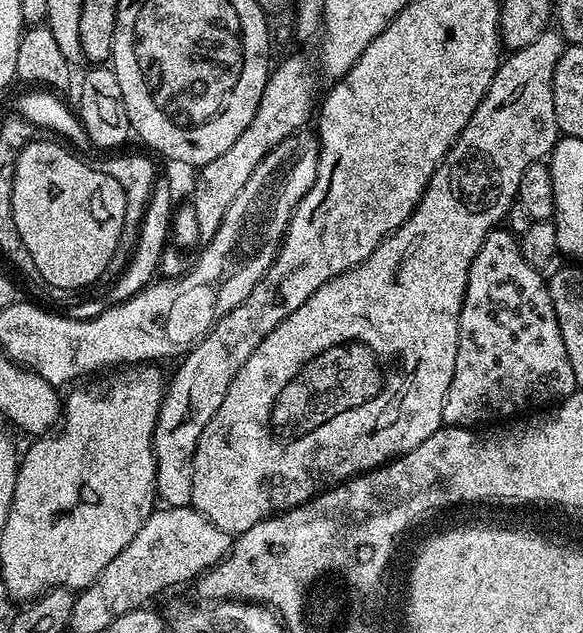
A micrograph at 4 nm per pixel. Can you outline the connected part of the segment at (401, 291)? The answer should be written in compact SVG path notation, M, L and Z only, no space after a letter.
M547 30L539 34L539 38L531 42L531 46L510 51L497 67L497 73L491 86L485 91L483 102L479 102L475 114L457 135L453 147L435 170L411 218L407 218L403 226L389 233L385 241L375 246L375 250L363 262L359 262L351 270L319 286L319 290L315 290L315 294L311 294L311 298L307 298L307 302L303 302L303 306L299 306L295 314L291 314L282 324L275 326L275 330L271 330L271 334L267 334L267 338L263 338L263 342L259 342L259 346L251 350L251 358L247 358L247 362L239 366L239 374L235 374L231 386L227 386L227 398L223 398L223 406L215 410L211 422L207 422L203 434L199 434L199 446L195 446L193 459L192 507L202 512L215 526L219 526L219 530L230 534L246 532L260 520L267 520L274 514L290 512L292 508L298 508L300 504L306 504L308 500L312 500L317 493L324 492L326 488L341 482L341 468L337 468L337 452L341 452L345 444L353 444L359 438L369 438L369 432L373 428L379 428L379 438L381 438L383 428L391 428L391 424L397 422L397 418L401 420L401 406L405 396L413 396L413 392L417 392L417 384L413 384L415 380L413 376L409 376L409 372L413 372L413 368L421 364L421 356L425 356L425 348L437 348L437 364L441 364L441 384L445 384L445 380L451 380L459 342L459 314L467 290L467 278L471 274L471 262L475 262L475 254L479 254L487 234L491 234L493 229L506 219L509 208L514 207L519 190L519 178L523 178L523 170L527 170L527 166L544 161L557 145L559 129L555 118L553 79L555 66L566 47L567 41L560 31Z

